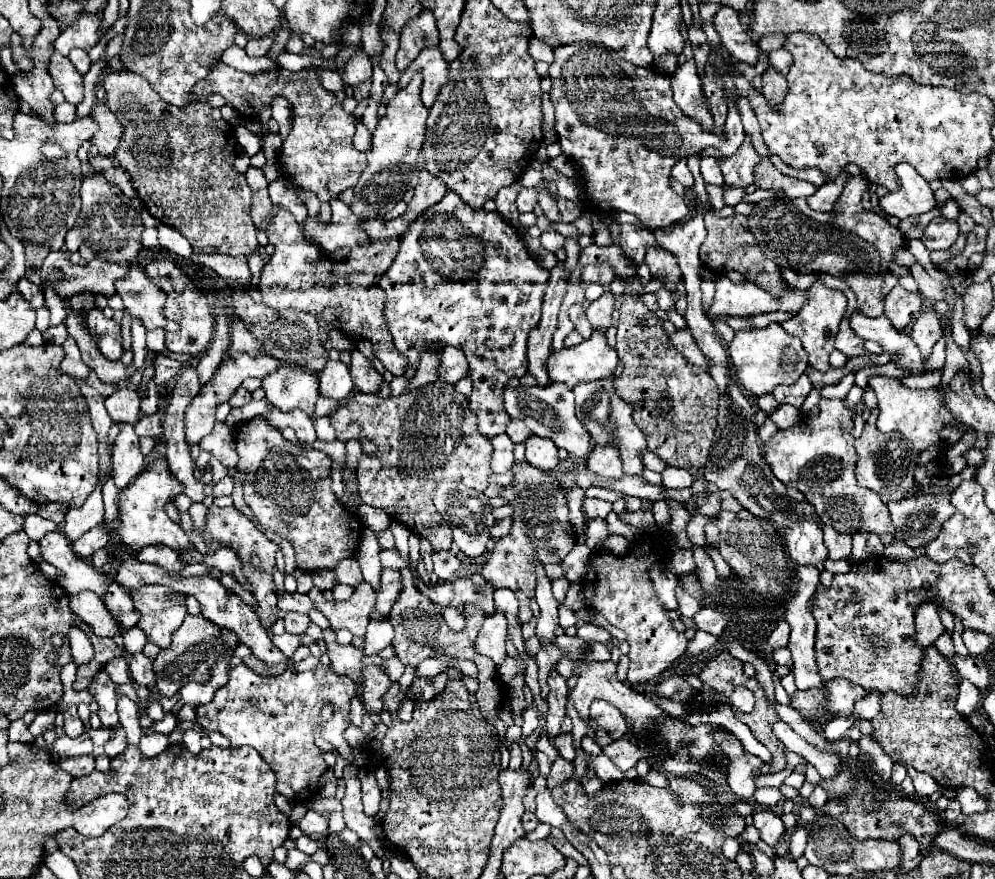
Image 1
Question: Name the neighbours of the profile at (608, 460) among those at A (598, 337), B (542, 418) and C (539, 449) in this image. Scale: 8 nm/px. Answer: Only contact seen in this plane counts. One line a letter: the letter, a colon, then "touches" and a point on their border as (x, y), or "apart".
A: apart
B: touches (590, 453)
C: apart

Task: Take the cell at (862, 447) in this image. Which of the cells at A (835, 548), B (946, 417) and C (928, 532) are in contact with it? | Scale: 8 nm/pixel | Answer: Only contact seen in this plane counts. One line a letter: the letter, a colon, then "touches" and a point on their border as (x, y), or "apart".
A: apart
B: touches (894, 432)
C: touches (896, 501)

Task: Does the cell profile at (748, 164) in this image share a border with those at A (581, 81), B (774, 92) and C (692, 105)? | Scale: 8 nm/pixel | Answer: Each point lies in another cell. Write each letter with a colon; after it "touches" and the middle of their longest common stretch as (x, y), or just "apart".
A: touches (736, 149)
B: apart
C: apart

